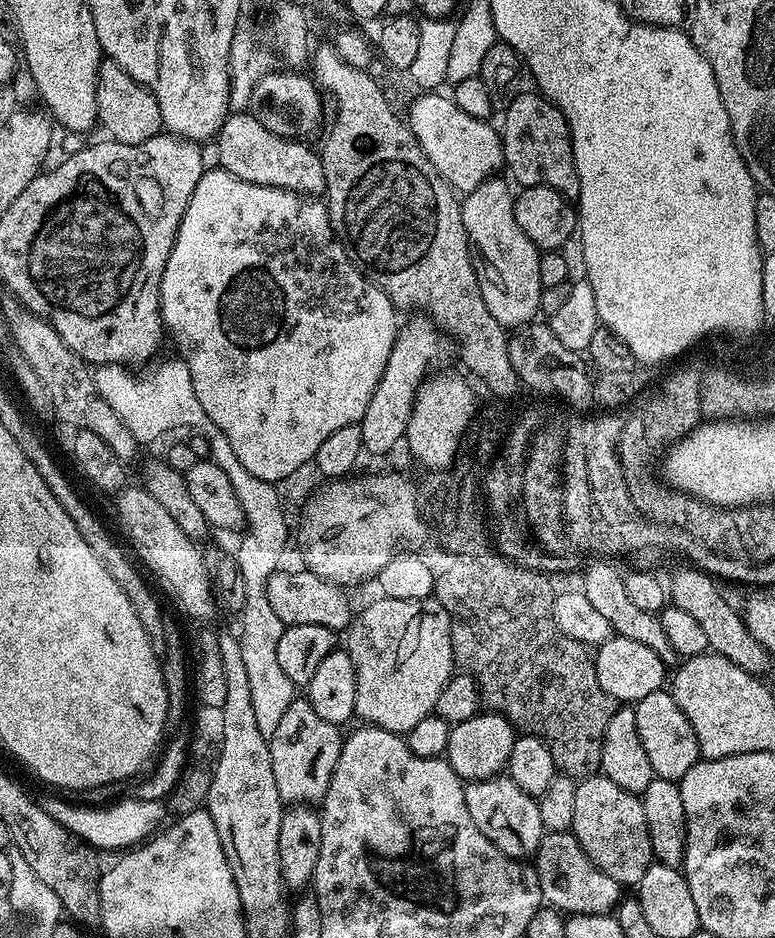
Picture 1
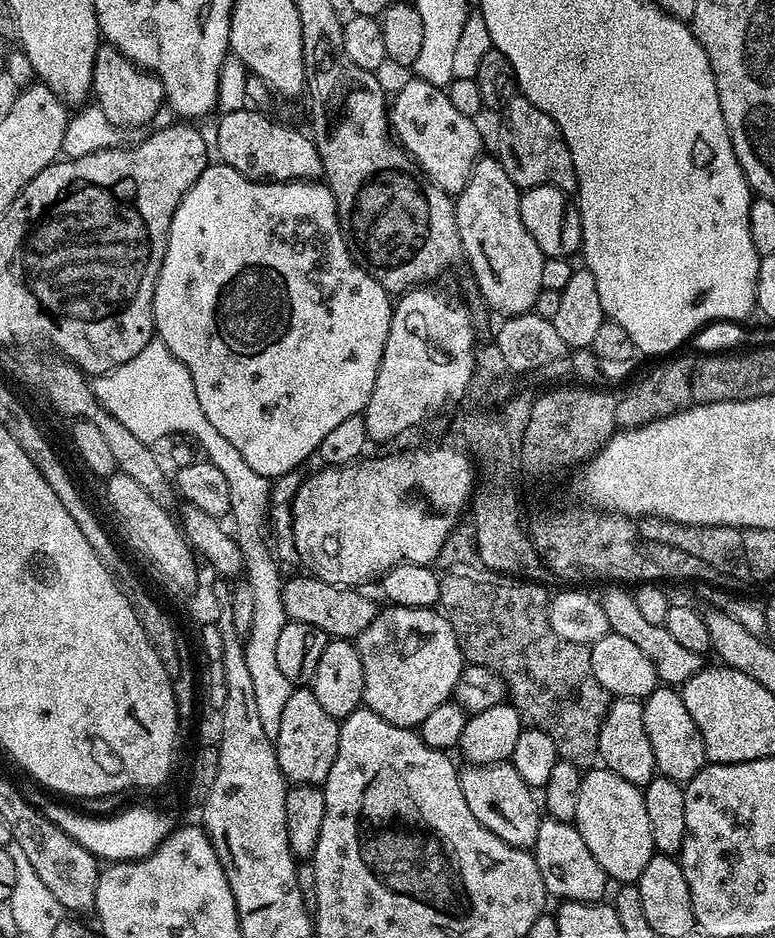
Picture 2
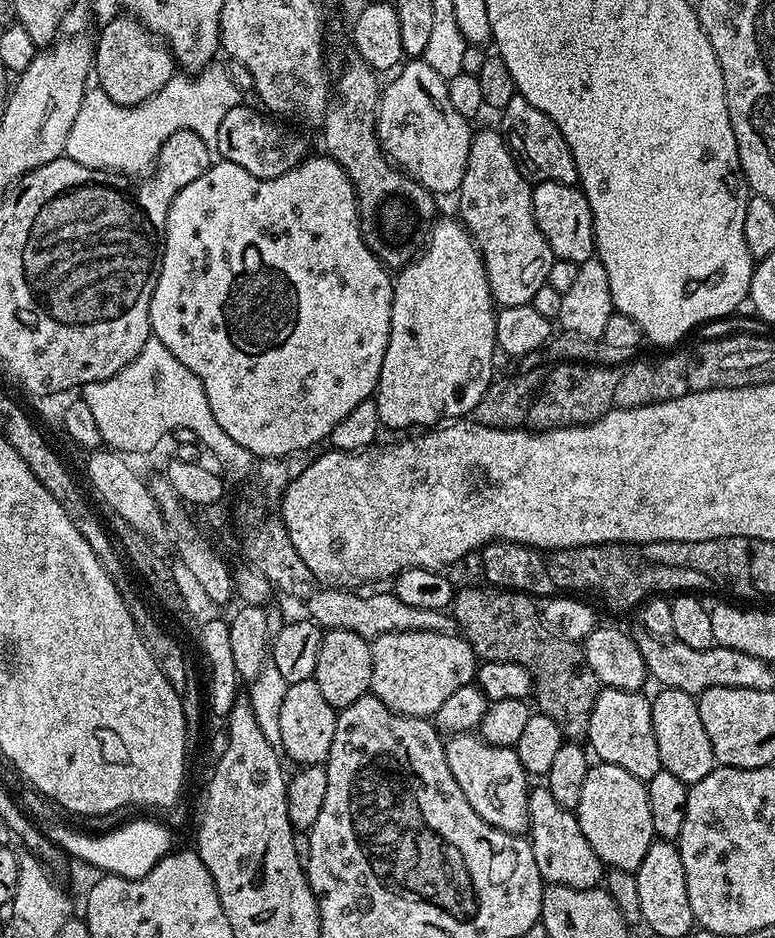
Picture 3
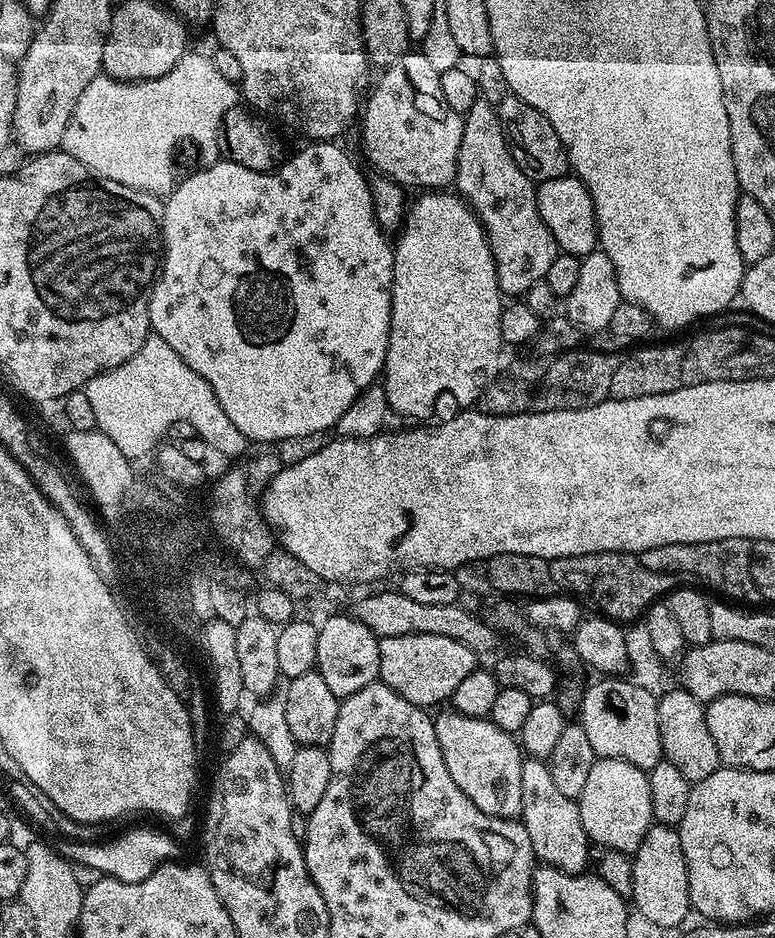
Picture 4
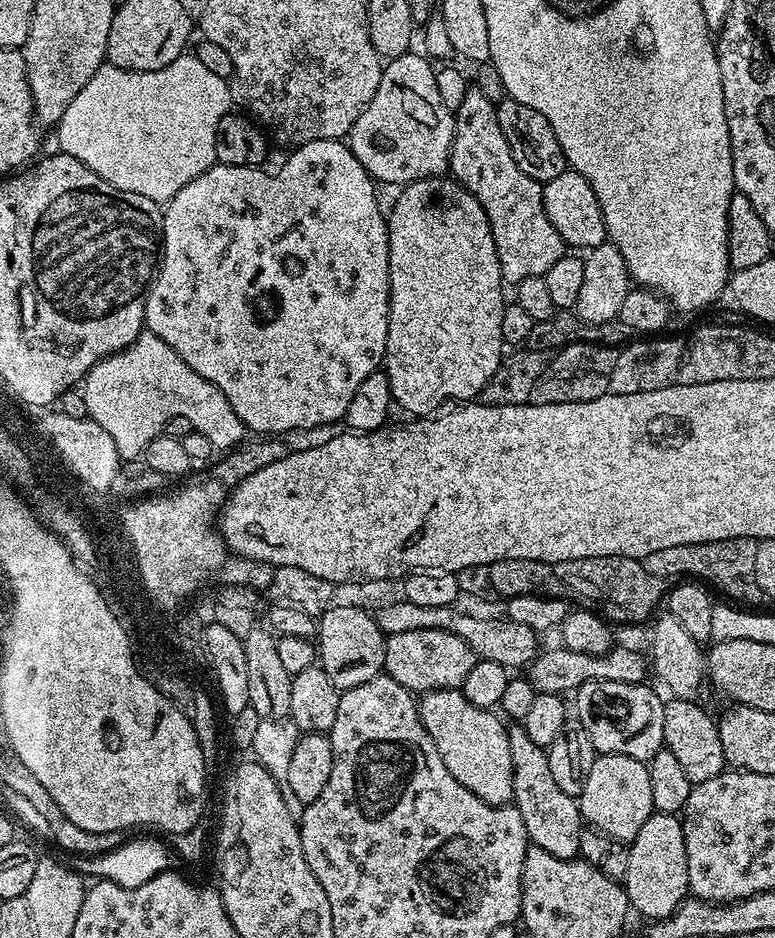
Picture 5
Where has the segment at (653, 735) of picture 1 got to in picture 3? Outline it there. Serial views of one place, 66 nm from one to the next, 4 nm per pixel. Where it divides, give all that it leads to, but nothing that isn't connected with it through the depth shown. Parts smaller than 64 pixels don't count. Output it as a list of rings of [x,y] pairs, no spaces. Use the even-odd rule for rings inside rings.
[[[667,686],[659,690],[661,692],[657,696],[653,695],[651,701],[654,738],[658,742],[660,762],[667,771],[673,772],[679,780],[691,786],[706,778],[706,774],[710,774],[717,767],[716,755],[712,753],[712,743],[706,734],[706,726],[702,726],[700,706],[693,693]]]

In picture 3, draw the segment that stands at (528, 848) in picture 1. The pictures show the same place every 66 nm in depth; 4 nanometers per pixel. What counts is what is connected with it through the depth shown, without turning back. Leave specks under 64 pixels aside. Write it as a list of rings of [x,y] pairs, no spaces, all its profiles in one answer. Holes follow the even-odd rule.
[[[463,732],[447,737],[444,753],[458,786],[462,786],[462,794],[466,794],[466,802],[474,806],[474,810],[483,820],[503,832],[524,834],[529,831],[530,777],[525,772],[515,747],[503,748],[491,744],[476,732]]]

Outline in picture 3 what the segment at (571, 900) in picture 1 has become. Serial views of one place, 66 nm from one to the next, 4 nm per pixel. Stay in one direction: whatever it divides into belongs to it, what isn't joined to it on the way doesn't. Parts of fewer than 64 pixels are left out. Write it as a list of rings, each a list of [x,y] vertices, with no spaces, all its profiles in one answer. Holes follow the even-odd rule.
[[[547,786],[533,787],[528,794],[530,813],[530,839],[534,860],[538,862],[540,875],[549,885],[561,884],[567,888],[595,888],[601,883],[606,865],[586,842],[576,820],[575,811],[563,808]]]

